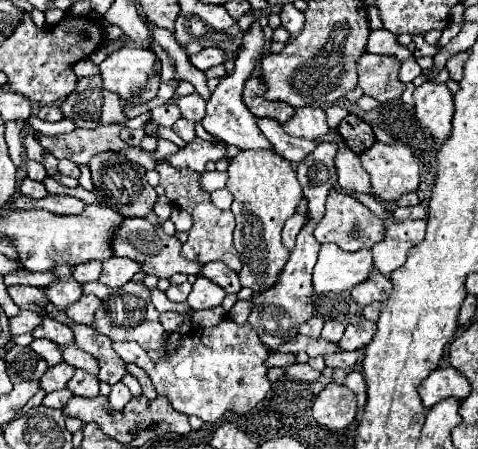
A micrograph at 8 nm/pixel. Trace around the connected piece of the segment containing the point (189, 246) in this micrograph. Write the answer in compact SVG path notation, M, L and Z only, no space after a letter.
M165 161L157 165L157 171L161 175L161 185L165 187L165 195L169 201L173 201L177 207L185 209L191 217L193 217L193 227L189 229L189 239L183 243L181 255L189 261L197 261L197 263L207 263L207 261L223 261L227 267L231 267L233 271L241 271L241 261L239 255L233 247L233 229L235 229L235 221L233 221L233 213L231 211L221 211L217 209L211 199L209 193L199 189L199 173L191 171L191 169L173 169L169 167Z

